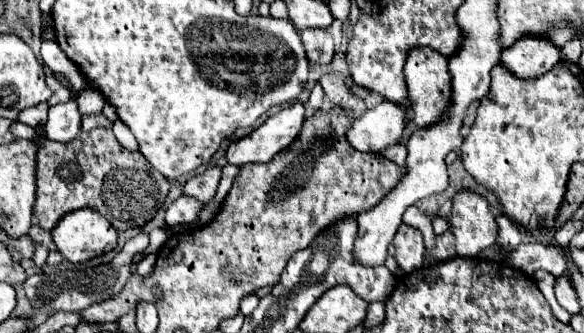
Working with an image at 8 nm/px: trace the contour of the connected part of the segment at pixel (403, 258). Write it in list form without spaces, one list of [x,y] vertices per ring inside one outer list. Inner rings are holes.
[[[402,223],[395,234],[395,260],[397,264],[409,274],[413,270],[419,270],[423,266],[423,236],[417,228],[406,227],[405,223]]]

